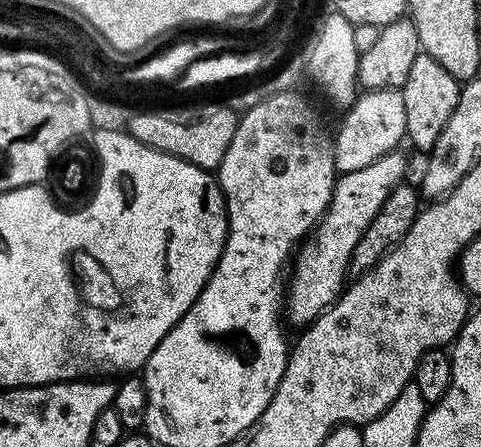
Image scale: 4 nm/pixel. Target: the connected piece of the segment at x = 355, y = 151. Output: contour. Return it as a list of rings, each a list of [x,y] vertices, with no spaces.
[[[399,88],[360,91],[342,116],[339,133],[336,131],[333,136],[335,170],[339,174],[361,170],[361,166],[377,162],[377,158],[396,151],[400,147],[399,143],[407,136],[405,98]]]

